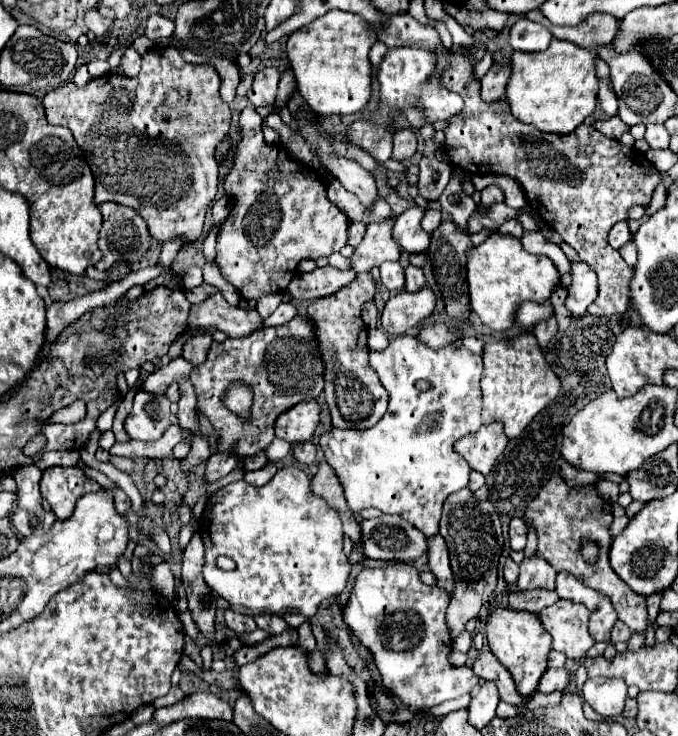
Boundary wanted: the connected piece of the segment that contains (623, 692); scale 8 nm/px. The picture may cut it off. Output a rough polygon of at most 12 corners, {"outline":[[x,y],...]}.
{"outline":[[593,677],[585,701],[603,717],[619,717],[627,685],[619,677]]}

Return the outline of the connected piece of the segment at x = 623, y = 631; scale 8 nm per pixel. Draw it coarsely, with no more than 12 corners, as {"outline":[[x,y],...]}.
{"outline":[[617,621],[611,629],[611,643],[629,641],[631,629]]}

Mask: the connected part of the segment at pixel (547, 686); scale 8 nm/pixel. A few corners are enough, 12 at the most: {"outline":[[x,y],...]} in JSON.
{"outline":[[551,667],[539,681],[541,693],[567,693],[571,673]]}

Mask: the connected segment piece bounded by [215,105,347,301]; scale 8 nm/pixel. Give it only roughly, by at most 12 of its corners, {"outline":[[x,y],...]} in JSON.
{"outline":[[253,105],[223,181],[217,267],[247,301],[345,247],[321,175]]}

